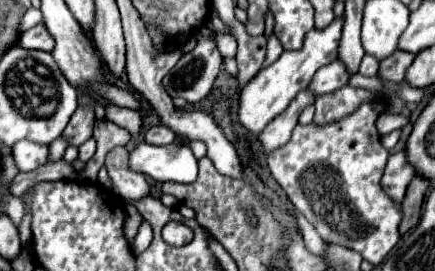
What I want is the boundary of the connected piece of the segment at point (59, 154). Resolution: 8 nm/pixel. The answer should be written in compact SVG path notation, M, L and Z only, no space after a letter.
M57 138L57 142L49 144L49 164L51 164L51 162L61 160L61 158L63 158L65 148L67 148L67 142L65 142L63 138Z

